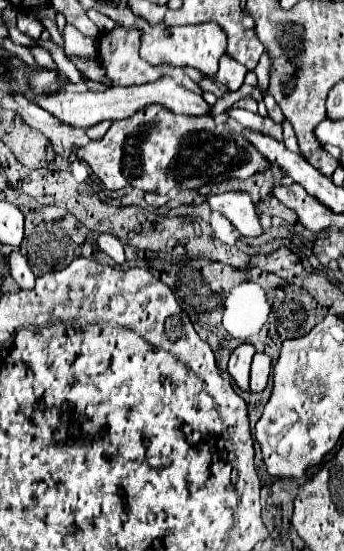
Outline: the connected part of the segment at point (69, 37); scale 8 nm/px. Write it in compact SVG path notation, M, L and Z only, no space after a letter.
M66 24L64 28L64 54L66 56L78 56L78 58L88 58L88 60L98 60L98 50L96 50L96 38L86 38L76 26Z

